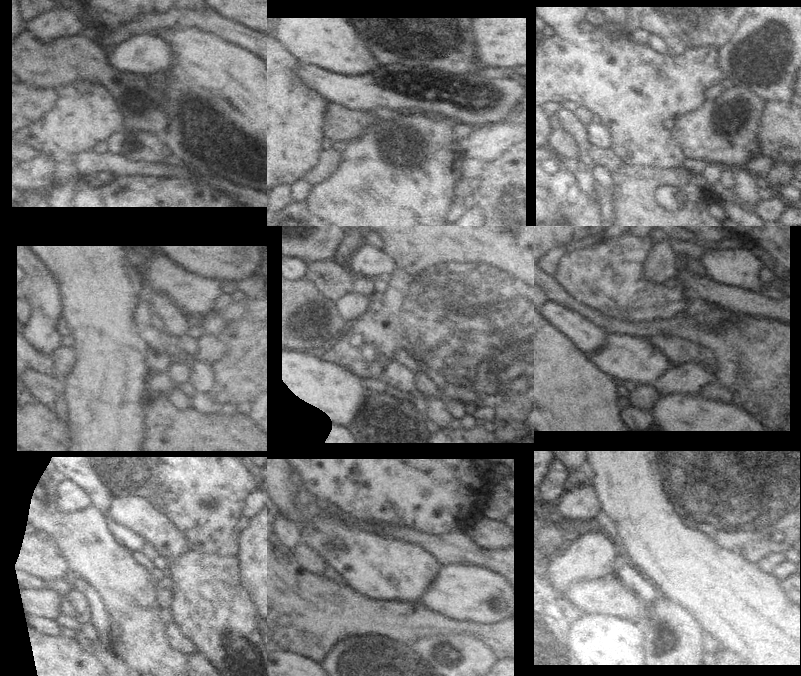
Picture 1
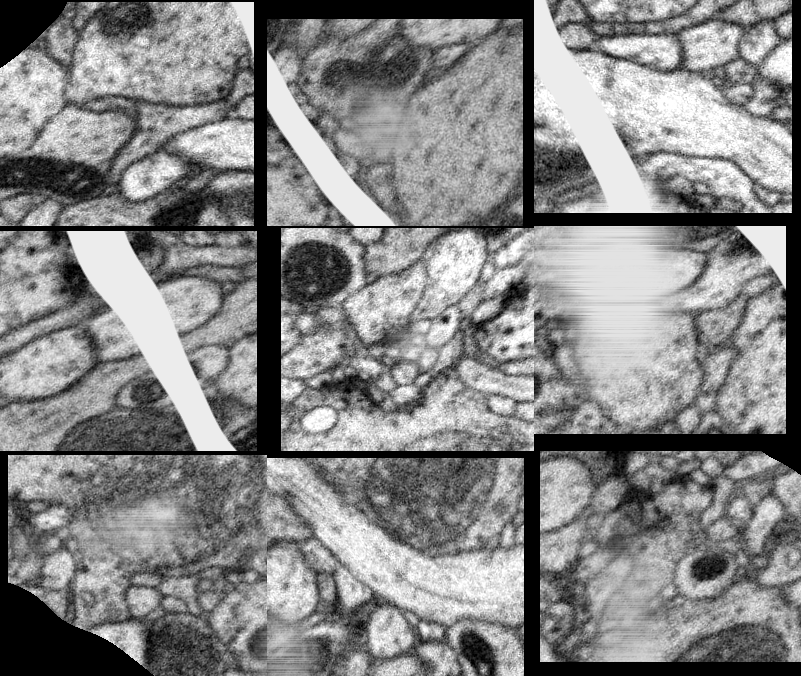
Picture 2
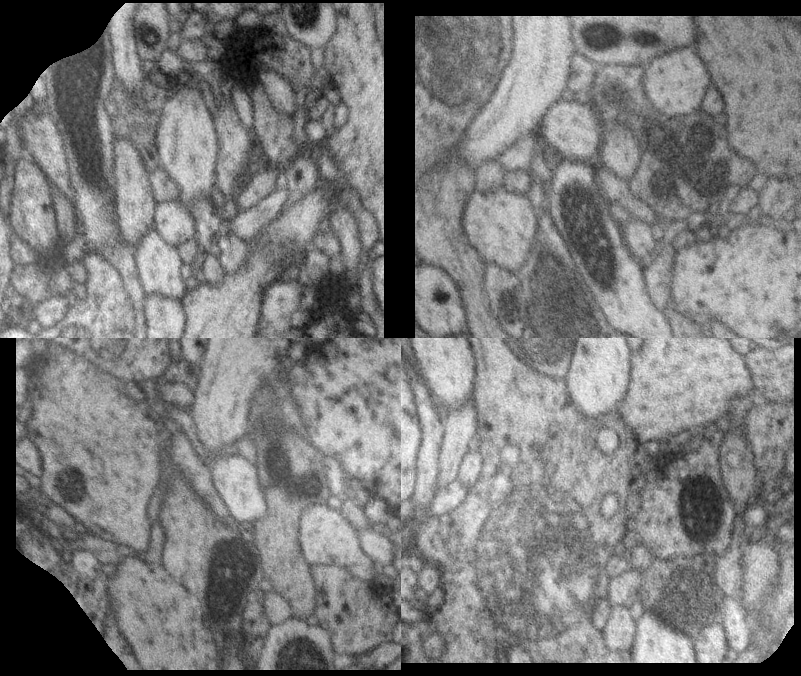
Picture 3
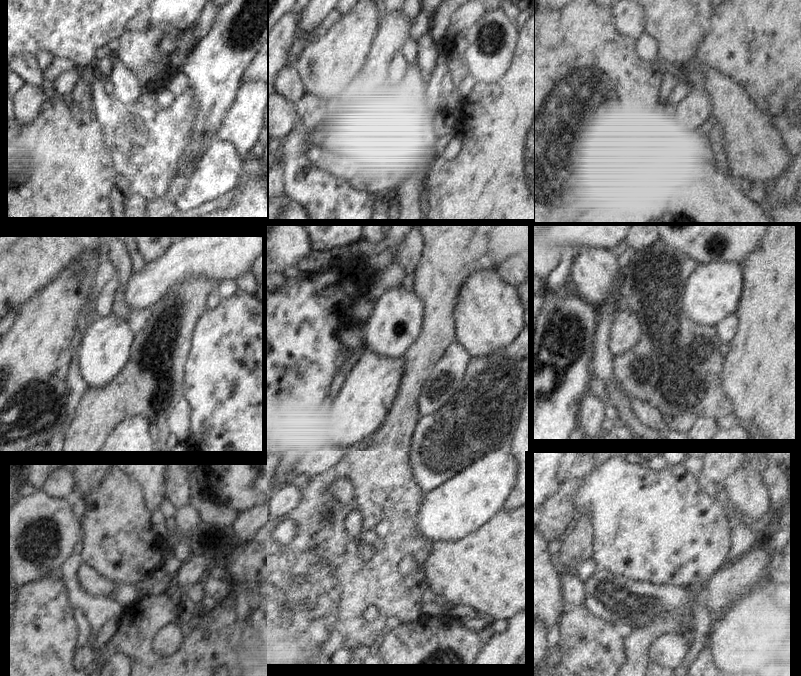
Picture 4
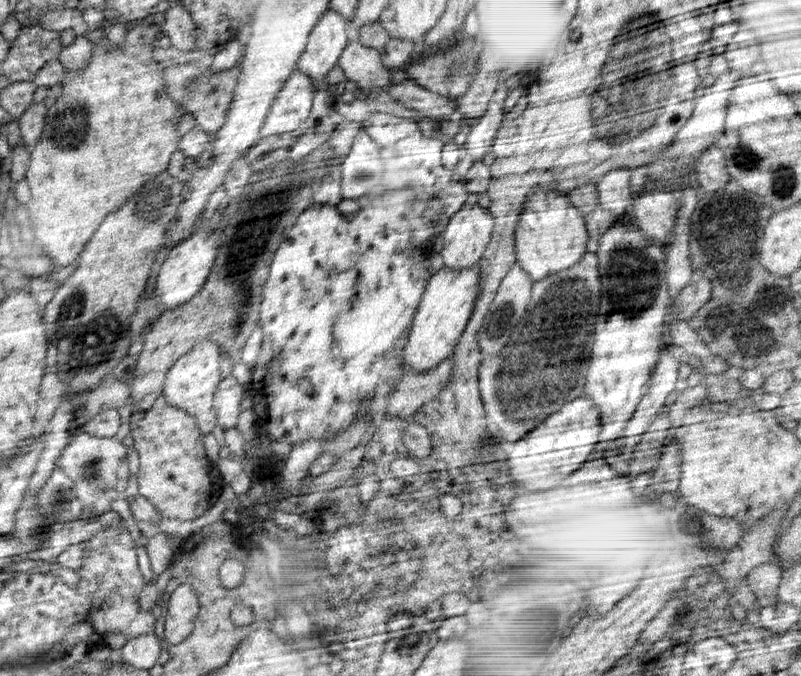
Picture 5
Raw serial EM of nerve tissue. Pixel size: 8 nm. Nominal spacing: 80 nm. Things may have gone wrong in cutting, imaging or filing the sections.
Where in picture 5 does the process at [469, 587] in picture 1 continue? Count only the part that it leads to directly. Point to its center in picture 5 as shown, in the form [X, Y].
[468, 233]

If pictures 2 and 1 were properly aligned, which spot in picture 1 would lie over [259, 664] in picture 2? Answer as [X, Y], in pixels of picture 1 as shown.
[171, 511]

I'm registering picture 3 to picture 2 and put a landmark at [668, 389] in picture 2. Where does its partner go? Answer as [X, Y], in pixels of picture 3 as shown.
[722, 359]

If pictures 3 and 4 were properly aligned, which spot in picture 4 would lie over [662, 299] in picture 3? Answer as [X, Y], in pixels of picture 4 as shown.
[561, 477]

